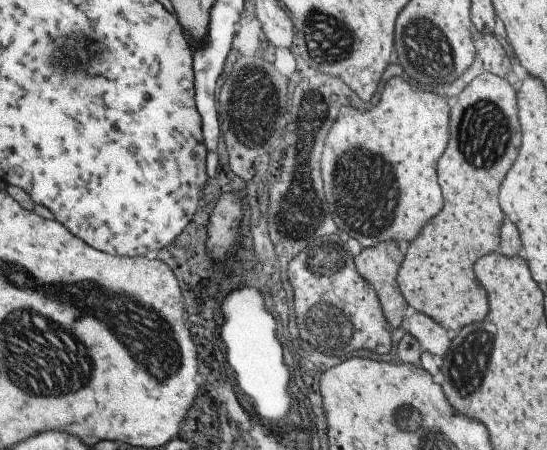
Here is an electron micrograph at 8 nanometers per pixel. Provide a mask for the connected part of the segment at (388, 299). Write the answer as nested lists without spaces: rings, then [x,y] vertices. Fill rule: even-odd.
[[[394,241],[380,242],[372,248],[363,248],[359,254],[353,257],[356,272],[374,289],[382,314],[390,329],[398,328],[402,318],[410,312],[408,304],[404,300],[398,284],[396,284],[396,273],[402,264],[403,255],[398,249],[398,243]]]

